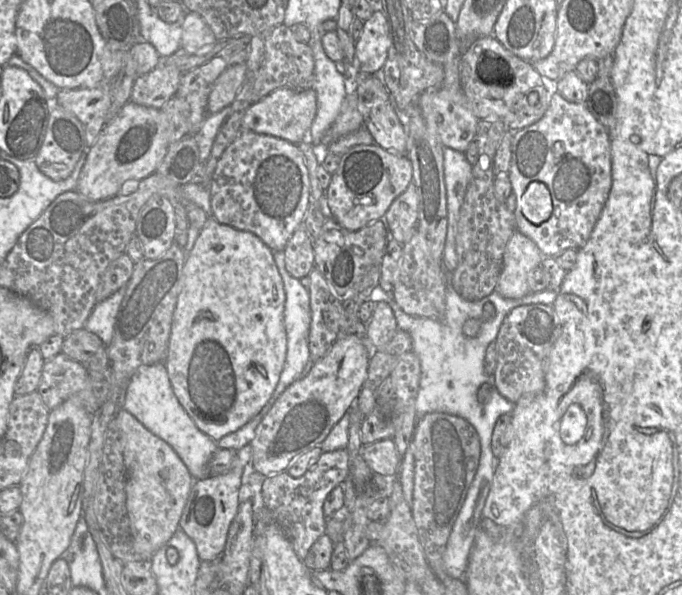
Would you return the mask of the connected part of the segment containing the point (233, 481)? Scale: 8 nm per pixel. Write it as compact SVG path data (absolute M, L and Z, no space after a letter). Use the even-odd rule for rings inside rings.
M247 444L236 452L235 460L227 472L194 481L180 518L179 528L194 542L200 561L221 558L230 524L240 504L238 496L243 469L246 465L251 465L251 459L252 449Z

